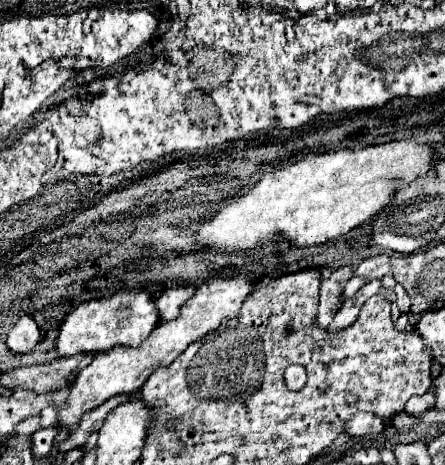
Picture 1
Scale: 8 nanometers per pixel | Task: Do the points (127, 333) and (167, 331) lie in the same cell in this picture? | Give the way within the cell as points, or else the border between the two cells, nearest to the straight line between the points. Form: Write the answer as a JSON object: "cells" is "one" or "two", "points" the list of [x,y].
{"cells":"two","points":[[92,356],[112,350],[116,346],[138,347],[148,338],[152,330],[159,326],[161,321]]}

